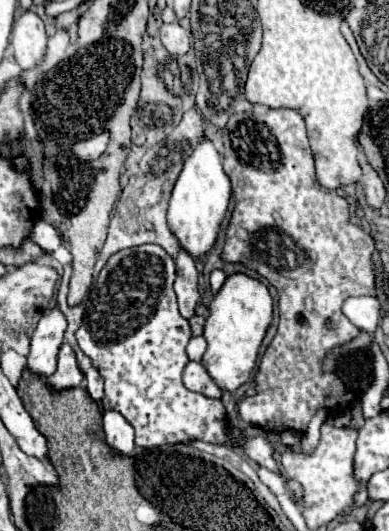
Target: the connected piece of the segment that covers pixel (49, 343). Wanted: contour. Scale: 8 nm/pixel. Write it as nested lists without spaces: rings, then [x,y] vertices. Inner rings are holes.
[[[58,306],[44,312],[44,316],[40,318],[40,322],[34,330],[34,336],[30,342],[30,354],[26,358],[30,372],[40,374],[40,376],[54,374],[56,356],[64,342],[66,326],[68,326],[66,316],[62,314],[62,310]]]

